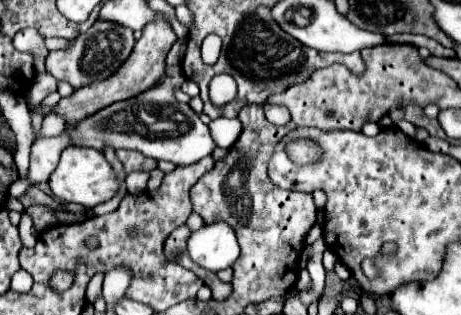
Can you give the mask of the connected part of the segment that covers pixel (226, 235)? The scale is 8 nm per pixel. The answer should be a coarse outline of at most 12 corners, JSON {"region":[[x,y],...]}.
{"region":[[213,222],[191,232],[195,264],[219,272],[235,264],[231,226]]}

